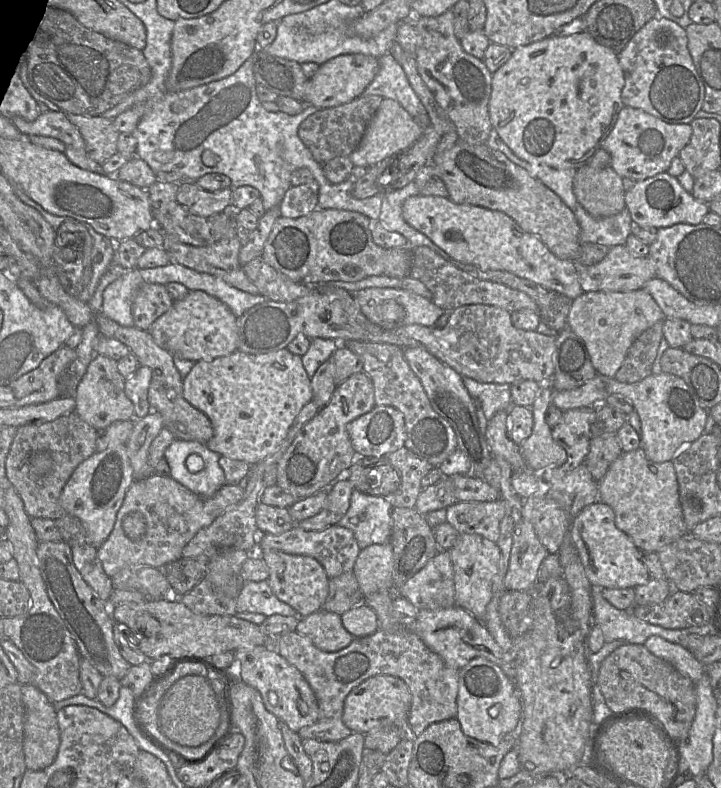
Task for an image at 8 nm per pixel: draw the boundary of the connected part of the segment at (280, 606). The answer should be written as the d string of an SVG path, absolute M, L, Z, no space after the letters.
M267 580L245 582L236 598L236 612L260 613L266 617L274 614L298 616L295 609L276 597Z

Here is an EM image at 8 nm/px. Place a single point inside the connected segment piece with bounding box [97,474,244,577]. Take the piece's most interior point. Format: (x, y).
(159, 516)

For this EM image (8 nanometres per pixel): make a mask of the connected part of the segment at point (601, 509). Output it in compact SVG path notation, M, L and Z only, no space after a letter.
M597 500L584 507L572 520L569 536L577 549L586 576L592 586L609 589L635 588L649 582L650 575L642 551L615 525L615 513Z

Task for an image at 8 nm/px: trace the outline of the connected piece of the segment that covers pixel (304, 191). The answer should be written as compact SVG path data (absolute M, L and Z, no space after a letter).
M316 179L290 187L280 202L281 216L299 218L318 209L319 189Z

